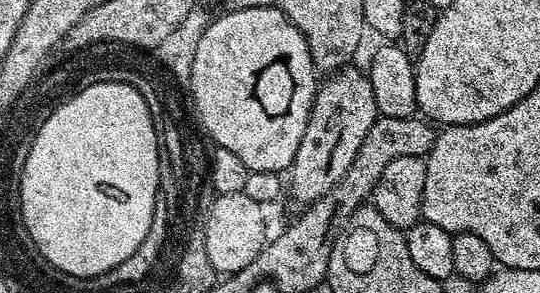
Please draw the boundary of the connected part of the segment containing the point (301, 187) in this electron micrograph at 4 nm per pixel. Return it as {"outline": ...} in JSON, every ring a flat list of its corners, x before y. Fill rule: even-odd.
{"outline":[[347,67,339,69,337,73,329,74,329,76,323,80,326,81,323,85,321,82,321,84,317,86,314,94,314,105,310,109,310,118,304,127,304,139,300,139,300,147,296,147,296,155,292,159,288,170,288,176,290,176,290,181,288,177,288,193,291,193,291,195,299,201,299,206,305,207,311,205,314,201,319,201,329,189,336,187,336,183,340,183,340,179,344,179,344,171,348,171,348,167,352,167,352,159,356,159,356,151,360,151,360,143,364,143,364,135,368,135,368,127,372,127,372,123,378,120,380,116,378,108,376,107,376,99,372,95,372,83,370,82,369,76,367,76,363,70,361,73,360,70,354,68,355,67]]}

